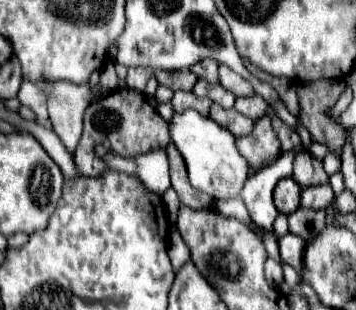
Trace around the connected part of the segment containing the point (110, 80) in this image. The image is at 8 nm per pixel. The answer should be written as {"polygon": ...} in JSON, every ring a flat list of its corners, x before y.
{"polygon":[[107,63,107,65,103,67,103,71,101,71,101,83,103,83,103,87,107,87,109,91,113,91,113,89,117,87,119,77,117,77,117,73,115,73,113,63]]}

